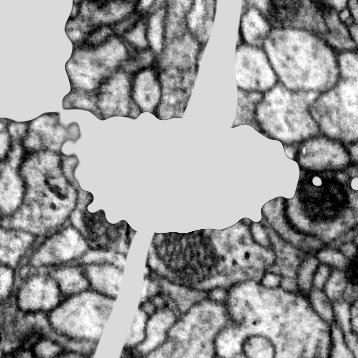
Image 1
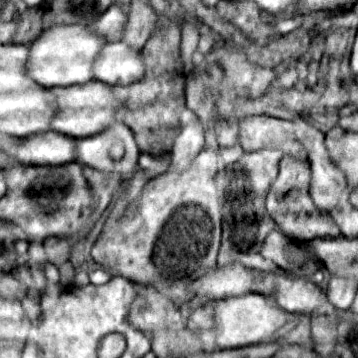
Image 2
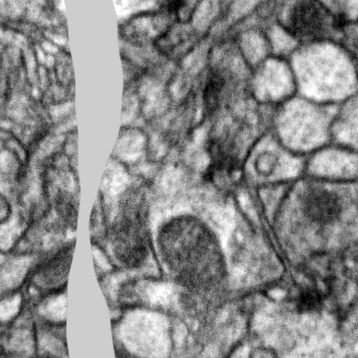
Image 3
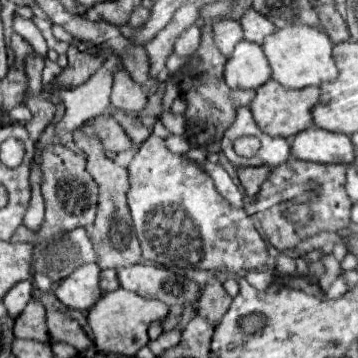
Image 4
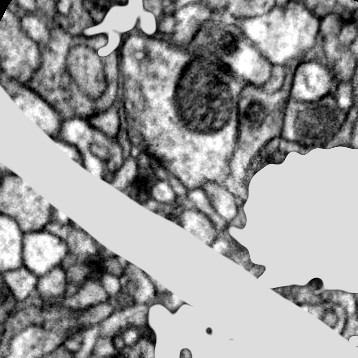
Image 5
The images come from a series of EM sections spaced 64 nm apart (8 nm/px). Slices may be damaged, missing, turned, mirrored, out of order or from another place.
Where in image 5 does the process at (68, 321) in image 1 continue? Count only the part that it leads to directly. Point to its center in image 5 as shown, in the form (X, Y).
(283, 33)

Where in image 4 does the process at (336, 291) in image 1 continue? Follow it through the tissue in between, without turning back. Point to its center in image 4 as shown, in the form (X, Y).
(323, 187)

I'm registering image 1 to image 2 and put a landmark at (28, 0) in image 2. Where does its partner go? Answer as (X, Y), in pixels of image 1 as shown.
(340, 3)

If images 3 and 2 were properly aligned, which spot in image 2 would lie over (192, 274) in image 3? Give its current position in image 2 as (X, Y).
(185, 259)

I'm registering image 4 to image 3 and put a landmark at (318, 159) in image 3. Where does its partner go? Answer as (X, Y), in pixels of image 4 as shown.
(299, 143)

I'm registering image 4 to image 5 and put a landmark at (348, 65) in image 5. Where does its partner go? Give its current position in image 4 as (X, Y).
(53, 319)

